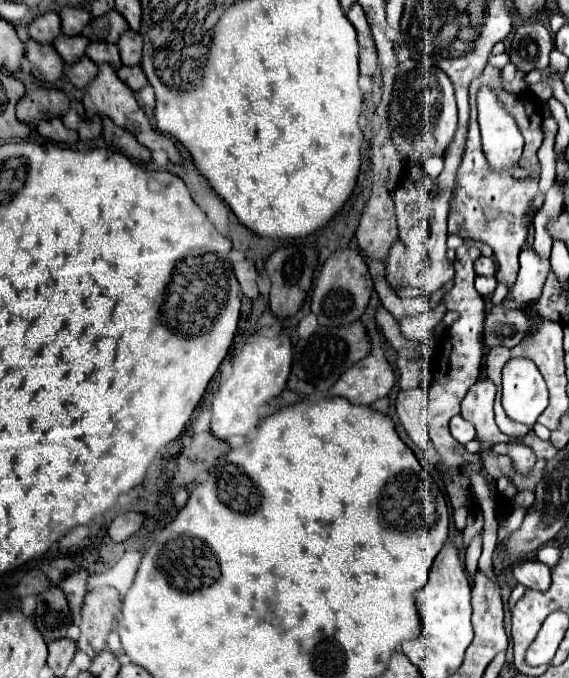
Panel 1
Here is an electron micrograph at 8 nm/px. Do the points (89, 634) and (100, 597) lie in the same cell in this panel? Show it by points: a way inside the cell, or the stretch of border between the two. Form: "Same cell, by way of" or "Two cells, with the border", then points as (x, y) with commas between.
Same cell, by way of (92, 633)

